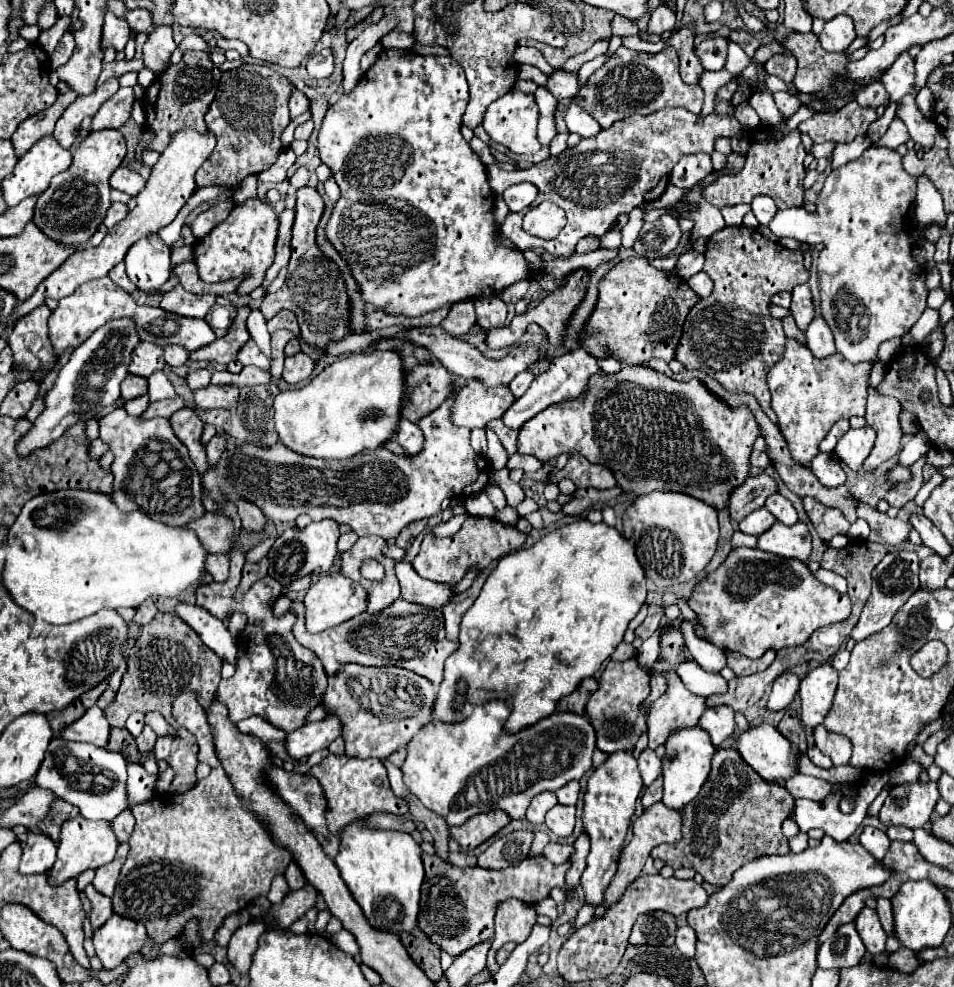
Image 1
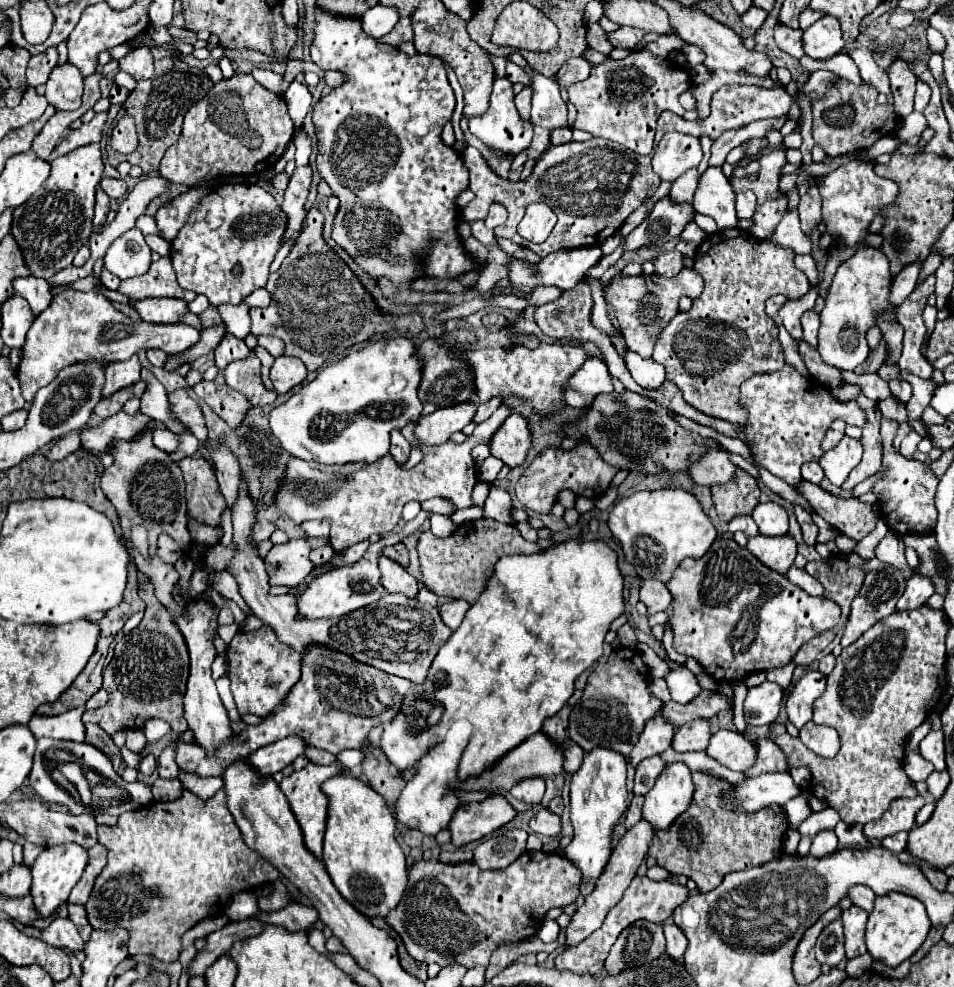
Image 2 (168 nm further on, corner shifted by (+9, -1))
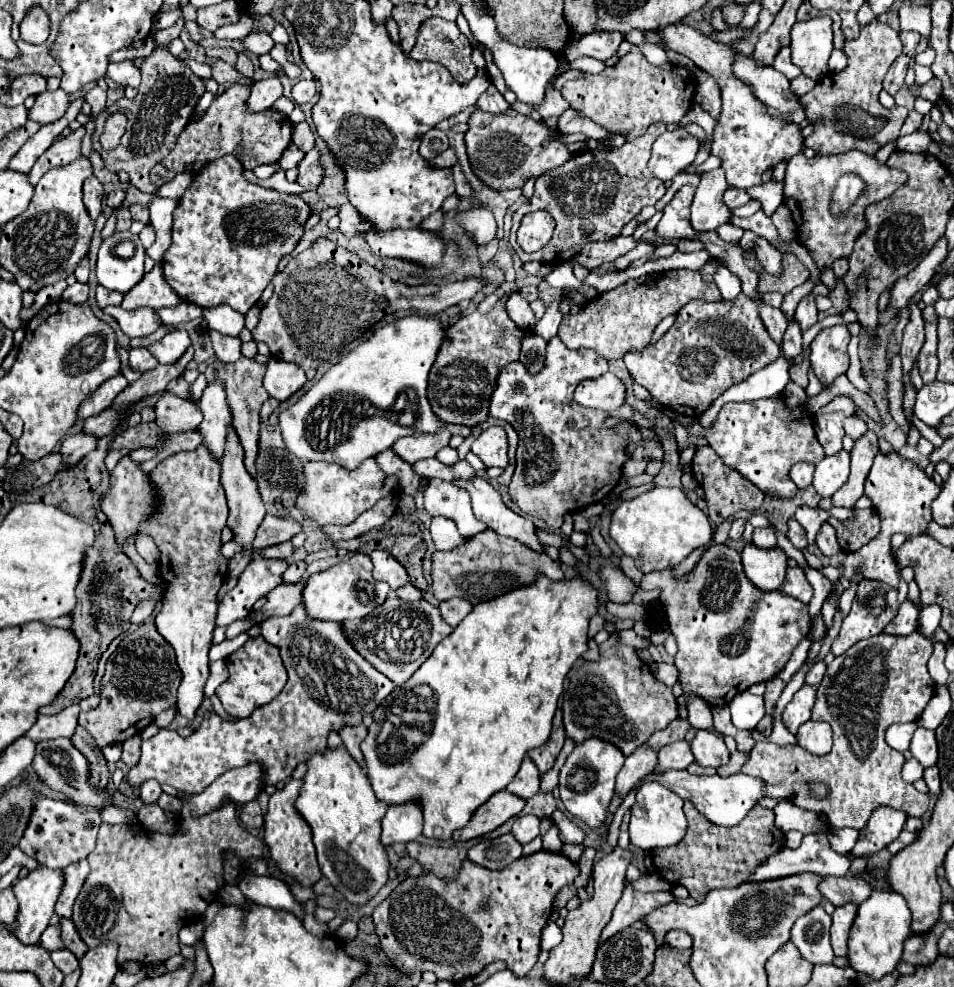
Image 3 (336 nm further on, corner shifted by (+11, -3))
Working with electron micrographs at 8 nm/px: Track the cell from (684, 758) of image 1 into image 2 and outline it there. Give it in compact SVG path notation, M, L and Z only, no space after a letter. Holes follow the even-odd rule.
M666 763L666 769L658 775L656 785L648 791L642 817L656 829L666 829L674 819L690 805L694 793L692 771L686 763Z

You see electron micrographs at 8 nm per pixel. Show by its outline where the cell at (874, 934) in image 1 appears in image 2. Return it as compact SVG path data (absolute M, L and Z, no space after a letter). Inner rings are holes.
M856 905L842 911L842 923L844 923L844 939L846 939L846 955L848 959L858 957L866 953L864 943L864 931L866 931L866 917L868 913Z

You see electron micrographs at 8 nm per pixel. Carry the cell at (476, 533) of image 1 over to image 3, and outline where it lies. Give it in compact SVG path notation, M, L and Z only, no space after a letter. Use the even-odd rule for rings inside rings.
M490 529L474 535L462 547L456 547L452 551L436 551L432 555L432 589L438 601L462 597L476 605L508 593L516 587L532 585L532 581L536 581L536 577L540 575L552 581L564 579L560 565L554 563L546 553L536 553L516 539L496 535Z

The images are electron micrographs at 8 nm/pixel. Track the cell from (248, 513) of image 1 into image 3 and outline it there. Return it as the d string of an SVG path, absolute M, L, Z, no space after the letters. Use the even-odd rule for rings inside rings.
M208 381L208 387L204 389L198 407L204 415L204 421L200 423L200 431L204 435L204 447L208 447L214 453L214 457L220 459L224 455L226 427L232 421L224 385L220 385L220 381Z

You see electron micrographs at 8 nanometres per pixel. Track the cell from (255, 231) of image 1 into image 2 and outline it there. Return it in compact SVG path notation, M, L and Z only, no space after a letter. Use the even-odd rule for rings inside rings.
M240 183L218 187L202 199L172 241L170 259L180 287L206 295L212 305L242 303L248 293L266 285L268 267L280 247L284 229L286 215L262 185ZM236 263L242 265L242 277L232 275Z

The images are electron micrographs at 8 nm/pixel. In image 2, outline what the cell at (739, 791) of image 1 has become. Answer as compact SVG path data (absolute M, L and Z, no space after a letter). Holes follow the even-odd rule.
M694 771L692 779L694 779L694 785L696 785L696 791L692 795L690 807L682 813L682 817L678 817L678 821L674 821L674 825L670 825L670 829L658 831L650 849L648 849L648 855L654 857L660 867L668 869L672 875L686 875L686 877L694 879L696 885L698 885L698 891L706 893L706 891L716 889L722 883L722 877L726 873L742 871L742 869L766 863L766 861L782 855L782 843L784 843L786 829L788 829L786 813L782 813L780 809L774 811L774 807L770 807L770 805L756 811L756 813L732 811L732 809L726 807L728 803L722 797L724 793L728 793L732 789L732 783L718 779L710 773L704 773L704 771Z

